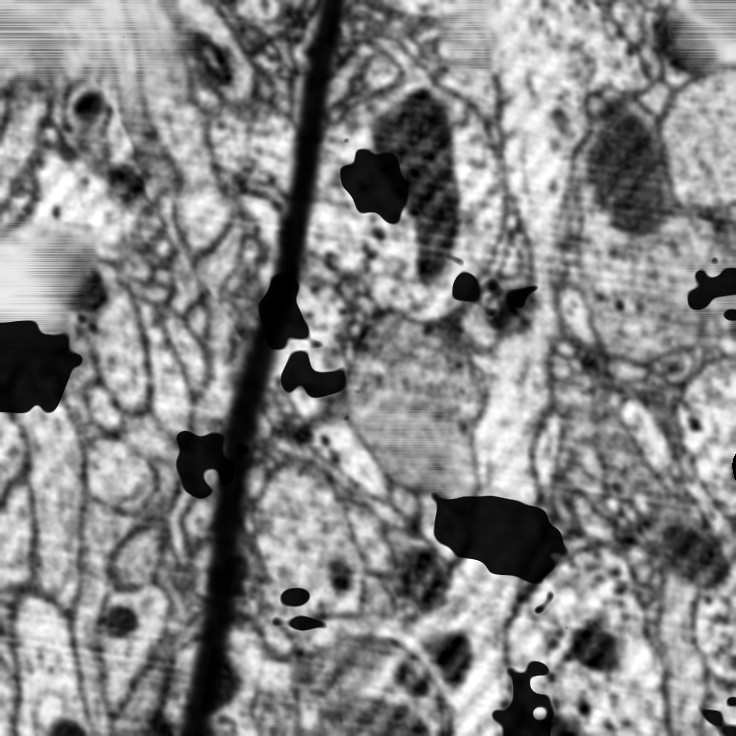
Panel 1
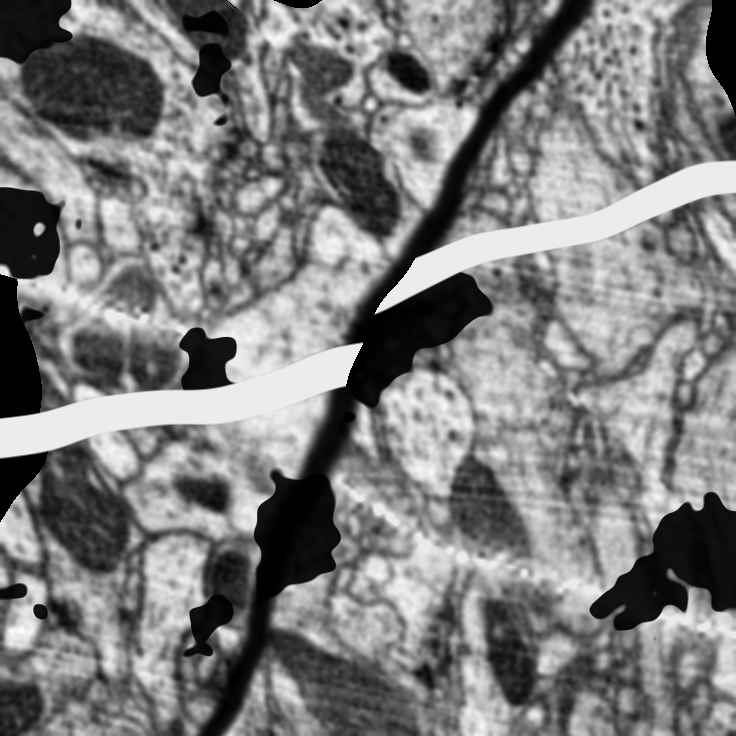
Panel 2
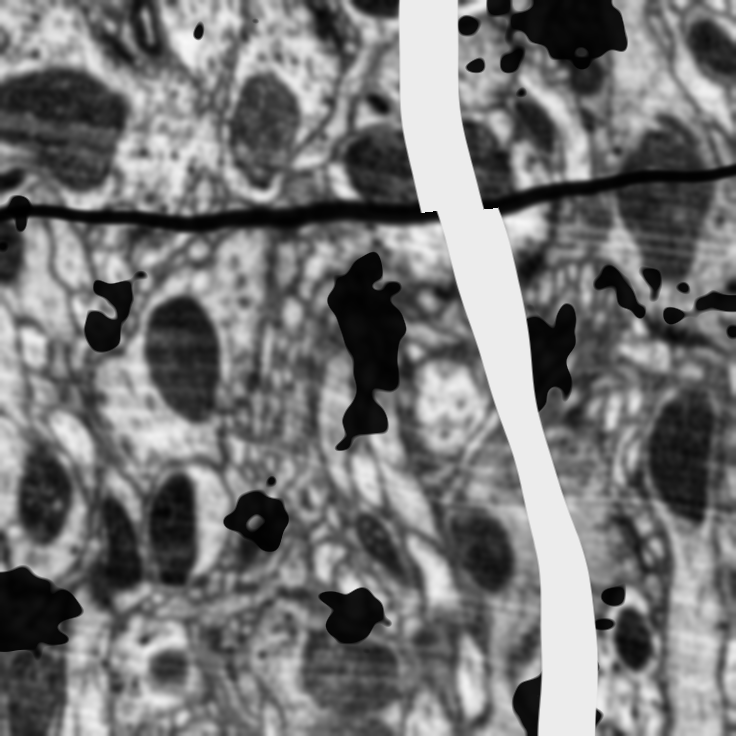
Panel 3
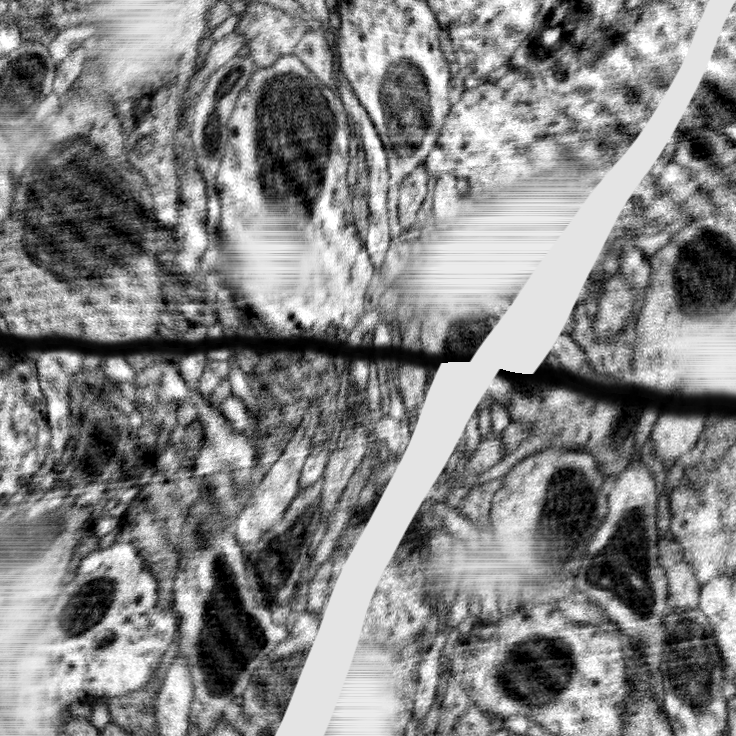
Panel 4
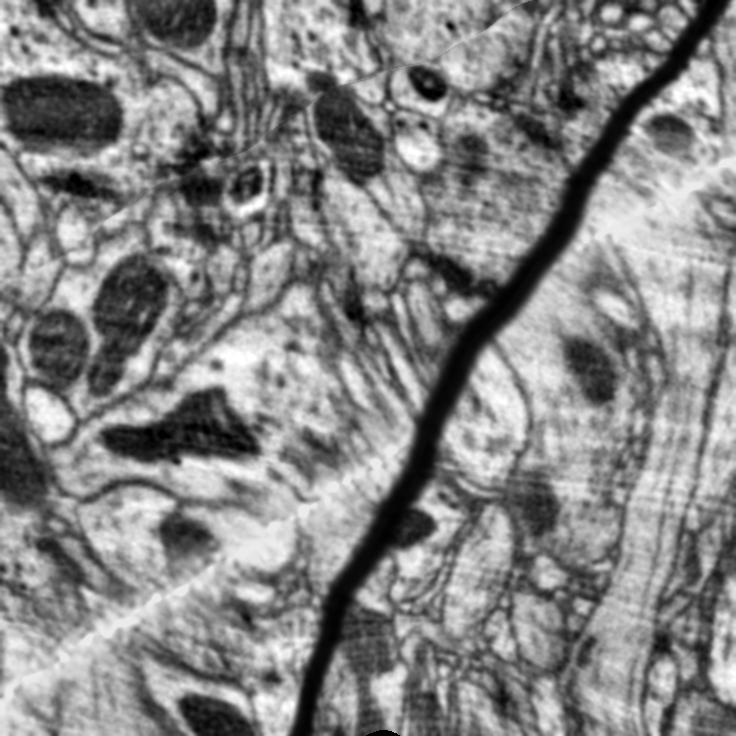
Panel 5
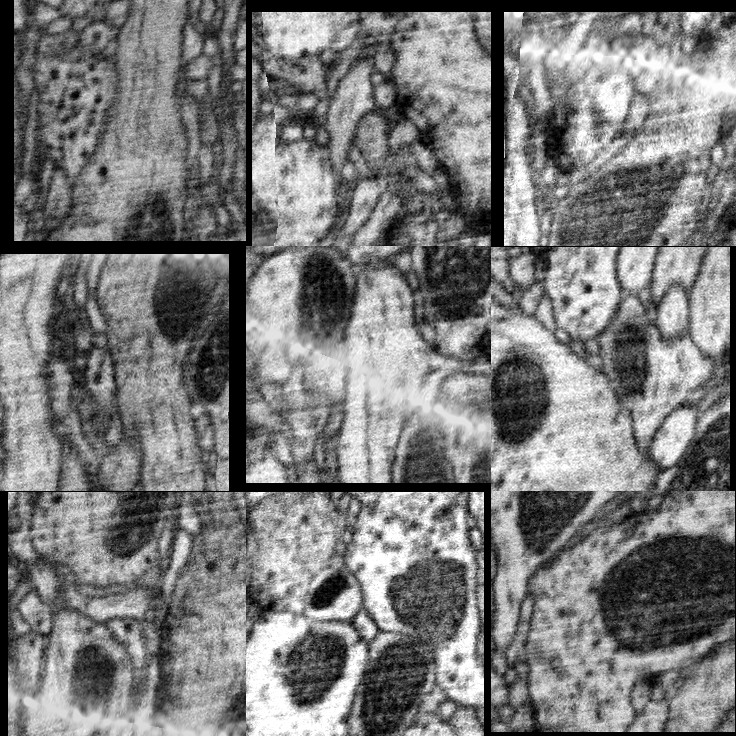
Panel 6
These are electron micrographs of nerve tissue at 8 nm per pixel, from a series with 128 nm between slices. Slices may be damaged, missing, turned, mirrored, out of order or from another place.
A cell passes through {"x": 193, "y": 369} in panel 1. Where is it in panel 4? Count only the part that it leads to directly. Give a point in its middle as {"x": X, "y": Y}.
{"x": 617, "y": 299}

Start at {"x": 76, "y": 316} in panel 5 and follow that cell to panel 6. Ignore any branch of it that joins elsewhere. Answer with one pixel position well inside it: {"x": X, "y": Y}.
{"x": 650, "y": 378}

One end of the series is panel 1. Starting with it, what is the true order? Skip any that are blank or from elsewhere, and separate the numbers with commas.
1, 4, 3, 6, 2, 5

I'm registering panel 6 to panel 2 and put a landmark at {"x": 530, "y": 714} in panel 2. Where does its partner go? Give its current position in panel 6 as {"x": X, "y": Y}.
{"x": 191, "y": 414}

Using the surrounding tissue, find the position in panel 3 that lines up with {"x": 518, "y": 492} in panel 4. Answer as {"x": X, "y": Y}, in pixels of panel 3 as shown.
{"x": 217, "y": 490}

